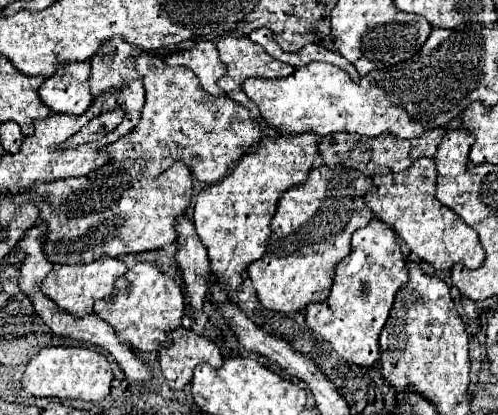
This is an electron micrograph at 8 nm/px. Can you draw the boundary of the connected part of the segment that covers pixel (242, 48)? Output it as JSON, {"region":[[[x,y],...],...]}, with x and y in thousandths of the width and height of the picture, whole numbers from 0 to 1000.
{"region":[[[450,84],[450,89],[438,89],[438,94],[430,99],[430,108],[434,108],[438,128],[442,128],[446,152],[458,161],[454,181],[438,190],[438,210],[450,214],[450,224],[454,224],[466,243],[474,243],[474,248],[498,258],[502,272],[506,272],[506,243],[502,243],[502,239],[490,229],[490,219],[486,219],[486,200],[490,200],[498,186],[562,190],[562,186],[578,186],[578,181],[590,176],[590,161],[586,161],[586,157],[554,147],[550,137],[542,137],[522,108],[514,108],[514,104],[502,99],[498,89],[466,89],[466,84]]]}

